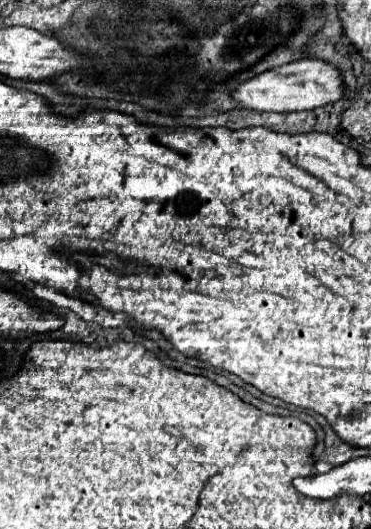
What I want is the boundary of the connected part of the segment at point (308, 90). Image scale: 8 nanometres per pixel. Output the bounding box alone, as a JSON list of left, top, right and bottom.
[234,59,346,111]

